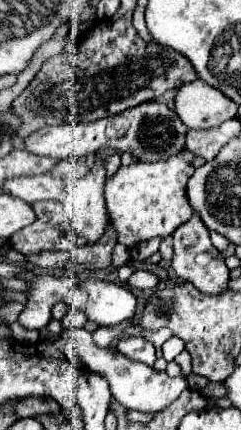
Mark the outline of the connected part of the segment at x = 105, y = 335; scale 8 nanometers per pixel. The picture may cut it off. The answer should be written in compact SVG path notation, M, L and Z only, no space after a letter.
M131 319L126 320L126 323L120 323L120 325L116 325L116 327L98 327L94 333L92 333L92 339L94 339L94 343L98 345L98 347L110 347L112 345L112 341L114 341L114 337L120 333L120 331L124 331L132 325Z

